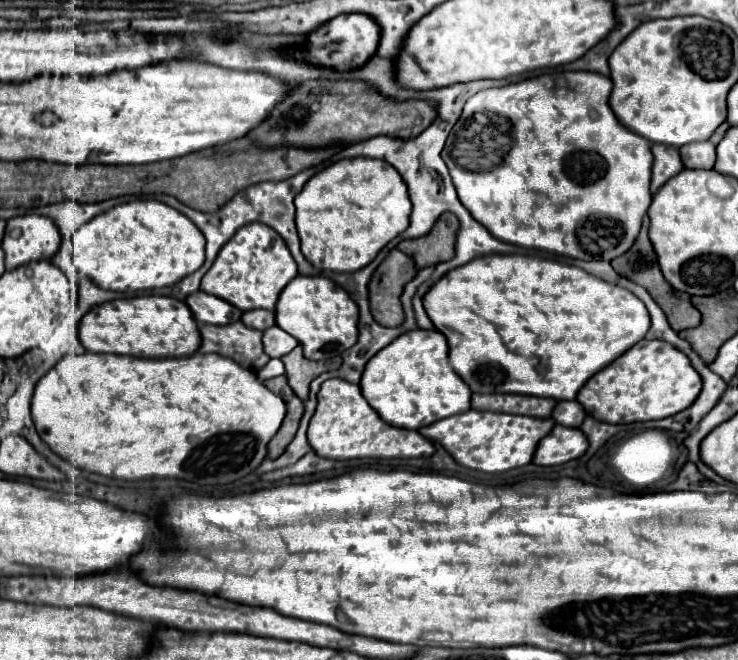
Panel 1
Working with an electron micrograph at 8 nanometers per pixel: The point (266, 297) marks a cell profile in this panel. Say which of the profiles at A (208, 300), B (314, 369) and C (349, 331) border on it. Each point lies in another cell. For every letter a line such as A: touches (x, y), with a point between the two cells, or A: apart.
A: touches (222, 299)
B: apart
C: touches (281, 292)

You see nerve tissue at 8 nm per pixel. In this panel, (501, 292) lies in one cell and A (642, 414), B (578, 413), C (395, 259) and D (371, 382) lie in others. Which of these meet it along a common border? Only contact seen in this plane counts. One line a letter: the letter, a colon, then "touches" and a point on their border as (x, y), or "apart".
A: touches (607, 365)
B: touches (566, 399)
C: apart
D: touches (449, 362)

